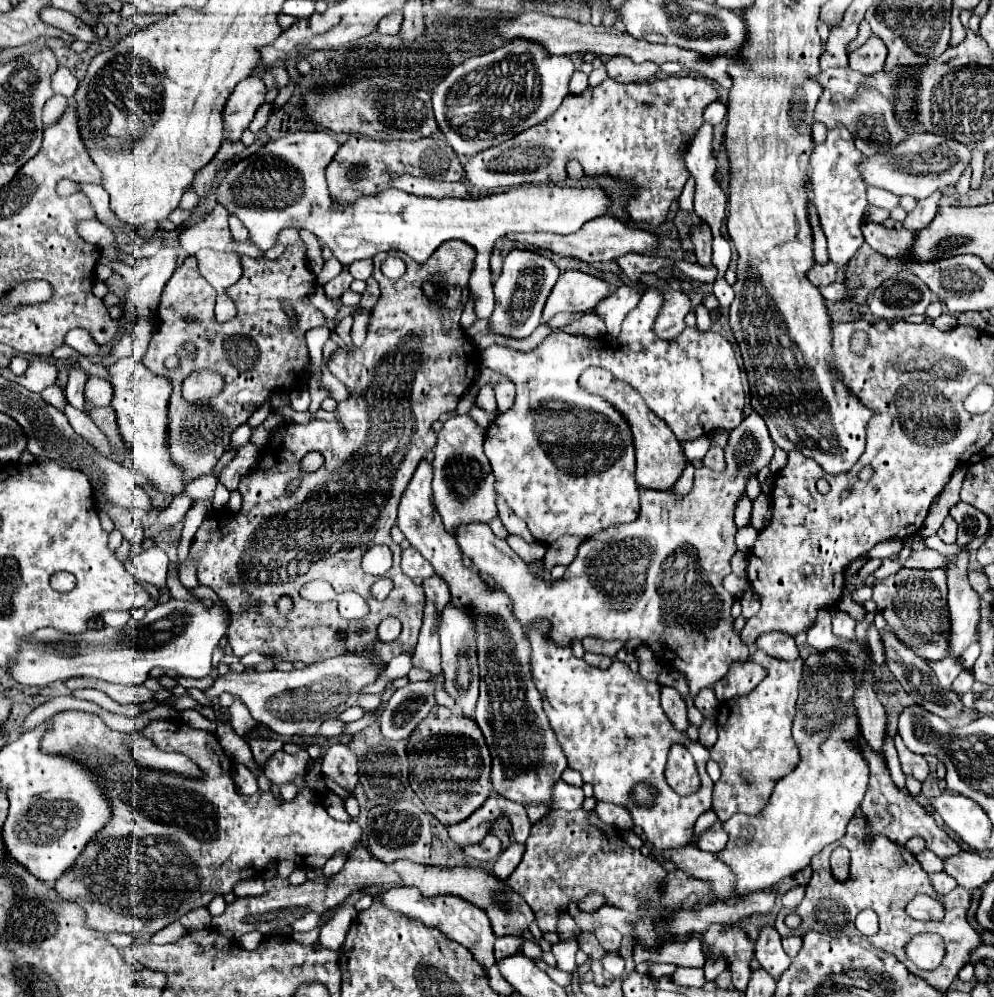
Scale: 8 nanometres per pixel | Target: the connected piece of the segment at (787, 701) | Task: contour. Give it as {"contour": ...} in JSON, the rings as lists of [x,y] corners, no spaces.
{"contour":[[[779,635],[779,639],[779,659],[773,659],[761,649],[751,655],[751,661],[767,669],[767,677],[749,695],[733,697],[719,707],[718,737],[717,743],[711,747],[711,757],[721,765],[721,779],[715,783],[713,791],[713,811],[721,823],[735,813],[759,813],[767,805],[775,783],[799,763],[799,749],[793,739],[792,726],[799,683],[803,679],[803,659],[797,653],[793,637]]]}

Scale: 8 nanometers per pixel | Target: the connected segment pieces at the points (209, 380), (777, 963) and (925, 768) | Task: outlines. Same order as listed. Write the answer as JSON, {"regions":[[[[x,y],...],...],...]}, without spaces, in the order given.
{"regions":[[[[193,371],[185,381],[183,381],[183,397],[187,401],[201,401],[201,399],[211,399],[221,393],[225,381],[219,373],[215,371]]],[[[763,925],[757,937],[757,947],[755,947],[755,957],[761,963],[761,967],[765,971],[769,971],[773,975],[773,979],[777,981],[781,977],[781,973],[789,967],[791,959],[789,955],[783,951],[781,947],[781,935],[777,933],[775,927],[771,925]]],[[[899,735],[895,737],[895,747],[897,747],[897,751],[899,751],[899,761],[901,761],[903,773],[909,773],[909,775],[913,775],[915,779],[925,781],[927,775],[929,775],[929,765],[928,762],[925,761],[925,757],[909,751],[909,749],[903,745],[903,741],[901,741]]]]}

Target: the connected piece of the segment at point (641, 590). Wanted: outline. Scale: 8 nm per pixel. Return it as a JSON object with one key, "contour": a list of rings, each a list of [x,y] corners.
{"contour":[[[751,413],[735,427],[729,435],[729,445],[725,447],[727,469],[717,473],[713,469],[701,467],[695,471],[693,489],[687,495],[677,495],[673,489],[655,491],[641,487],[641,511],[633,523],[609,527],[597,537],[589,537],[581,543],[579,555],[559,581],[541,581],[533,577],[527,563],[507,545],[505,539],[493,535],[487,523],[463,523],[455,529],[455,539],[473,565],[493,577],[501,589],[513,601],[513,613],[521,623],[531,623],[535,619],[547,619],[553,625],[553,639],[561,645],[571,645],[573,639],[599,637],[599,639],[643,639],[657,653],[657,641],[665,643],[665,657],[659,661],[687,677],[691,697],[703,687],[713,687],[719,677],[723,677],[733,661],[747,661],[747,645],[743,645],[739,633],[733,629],[731,605],[733,595],[721,585],[723,577],[731,573],[729,559],[737,551],[735,545],[735,505],[739,495],[745,491],[745,479],[751,471],[769,465],[773,457],[773,441],[769,437],[767,425],[759,413]]]}

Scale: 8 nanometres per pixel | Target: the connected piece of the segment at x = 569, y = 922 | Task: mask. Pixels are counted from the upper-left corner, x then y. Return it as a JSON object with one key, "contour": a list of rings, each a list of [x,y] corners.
{"contour":[[[565,911],[559,915],[557,935],[559,935],[559,941],[567,941],[567,939],[579,935],[579,927],[577,927],[577,923],[575,923],[573,917],[571,917],[569,913],[565,913]]]}

